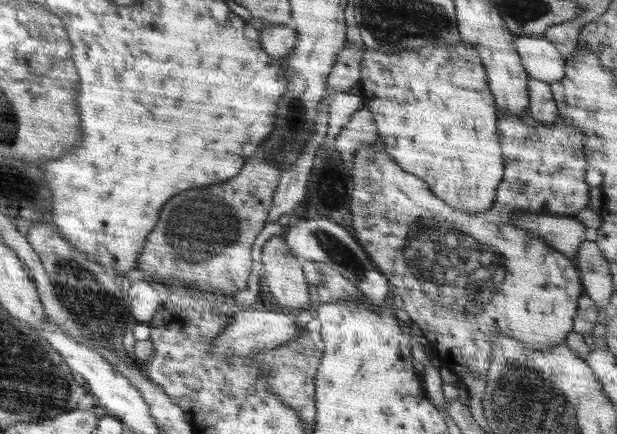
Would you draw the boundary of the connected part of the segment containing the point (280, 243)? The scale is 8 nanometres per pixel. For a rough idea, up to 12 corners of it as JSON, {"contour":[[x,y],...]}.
{"contour":[[282,236],[262,246],[264,282],[285,309],[310,303],[302,260]]}

